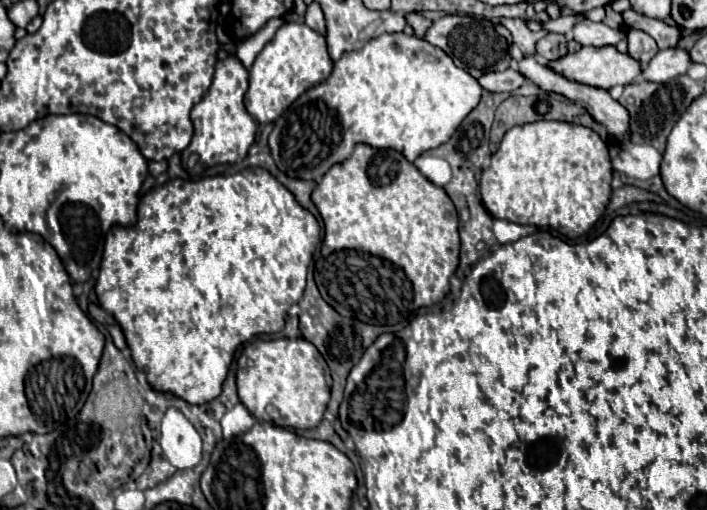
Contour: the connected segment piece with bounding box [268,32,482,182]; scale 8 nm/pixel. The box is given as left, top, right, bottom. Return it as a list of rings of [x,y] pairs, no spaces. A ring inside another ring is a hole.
[[[404,32],[382,34],[366,42],[360,50],[344,54],[322,84],[306,90],[274,122],[274,130],[268,138],[270,152],[276,166],[284,174],[316,182],[332,164],[344,162],[352,154],[354,144],[360,142],[374,148],[394,148],[414,162],[422,152],[448,142],[460,122],[480,102],[480,96],[482,86],[478,80],[474,80],[466,70],[458,68],[444,50],[428,44],[422,38],[406,36]]]

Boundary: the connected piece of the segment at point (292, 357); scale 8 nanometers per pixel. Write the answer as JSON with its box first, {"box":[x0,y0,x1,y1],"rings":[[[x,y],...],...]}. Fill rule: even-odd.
{"box":[236,338,330,430],"rings":[[[278,338],[278,340],[254,340],[244,346],[238,356],[236,372],[240,402],[254,414],[256,420],[276,422],[284,428],[306,430],[320,424],[326,404],[330,400],[330,370],[316,346],[304,338]],[[274,406],[280,418],[270,418],[266,408]]]}

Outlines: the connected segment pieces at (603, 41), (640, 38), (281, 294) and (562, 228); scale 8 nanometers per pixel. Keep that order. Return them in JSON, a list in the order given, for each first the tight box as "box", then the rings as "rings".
[{"box":[572,20,624,46],"rings":[[[582,20],[572,28],[572,40],[580,42],[582,46],[616,46],[624,38],[622,30],[614,30],[604,22],[590,22]]]},{"box":[628,28,658,66],"rings":[[[634,28],[628,30],[628,54],[636,58],[642,66],[646,66],[656,52],[658,52],[658,46],[650,34]]]},{"box":[96,168,320,404],"rings":[[[244,168],[238,174],[232,176],[210,176],[202,180],[168,180],[164,186],[158,186],[150,190],[140,206],[138,206],[138,222],[134,226],[118,226],[110,228],[106,234],[106,244],[104,244],[104,256],[100,264],[100,276],[96,282],[96,296],[98,302],[104,310],[112,312],[114,318],[118,320],[128,348],[132,352],[132,360],[136,370],[142,370],[146,374],[146,380],[152,388],[160,392],[172,392],[178,398],[184,398],[190,404],[202,404],[214,400],[220,390],[222,382],[226,378],[226,372],[230,368],[230,362],[234,358],[234,352],[254,338],[256,334],[274,334],[284,328],[284,318],[286,312],[292,304],[296,304],[306,288],[306,270],[312,260],[312,254],[320,242],[320,226],[318,220],[298,204],[294,194],[286,190],[284,184],[280,184],[268,170],[264,168]]]},{"box":[480,122,612,238],"rings":[[[532,122],[514,126],[504,134],[502,146],[492,154],[490,166],[480,178],[480,196],[484,198],[486,210],[494,218],[502,218],[516,224],[534,224],[538,228],[550,226],[568,238],[586,234],[594,222],[604,214],[610,198],[612,164],[604,140],[590,128],[568,124],[568,122]]]}]

